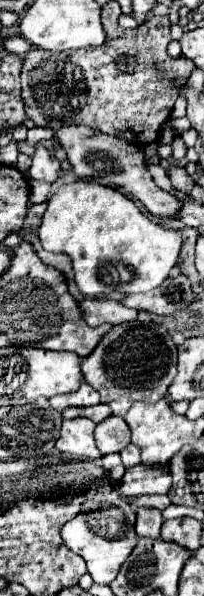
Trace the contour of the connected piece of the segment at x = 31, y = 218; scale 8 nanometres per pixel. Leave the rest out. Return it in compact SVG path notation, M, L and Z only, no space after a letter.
M46 202L42 204L34 204L26 216L26 224L24 224L24 230L22 234L28 234L28 232L36 232L38 226L40 226L40 220L42 220L42 214L46 210Z

